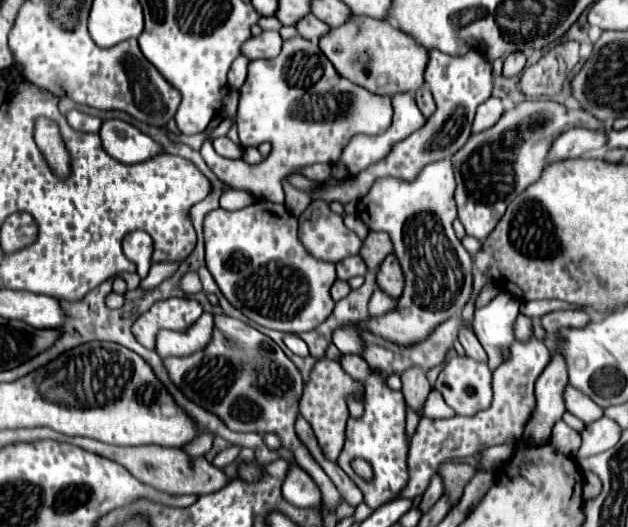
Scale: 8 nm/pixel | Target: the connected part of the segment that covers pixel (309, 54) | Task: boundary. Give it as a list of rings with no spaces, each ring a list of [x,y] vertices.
[[[294,35],[284,41],[278,57],[250,61],[248,79],[240,89],[240,143],[256,147],[262,141],[270,141],[272,153],[256,165],[221,157],[209,141],[202,145],[200,153],[224,185],[248,189],[256,199],[282,203],[282,177],[314,163],[336,163],[354,135],[380,135],[390,127],[390,121],[392,101],[388,95],[374,95],[340,77],[316,41]]]

